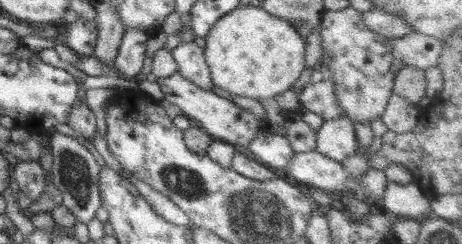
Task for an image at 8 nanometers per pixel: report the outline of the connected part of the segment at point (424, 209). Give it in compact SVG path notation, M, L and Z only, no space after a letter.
M387 180L380 209L394 218L423 221L433 217L430 199L413 182L405 185Z

